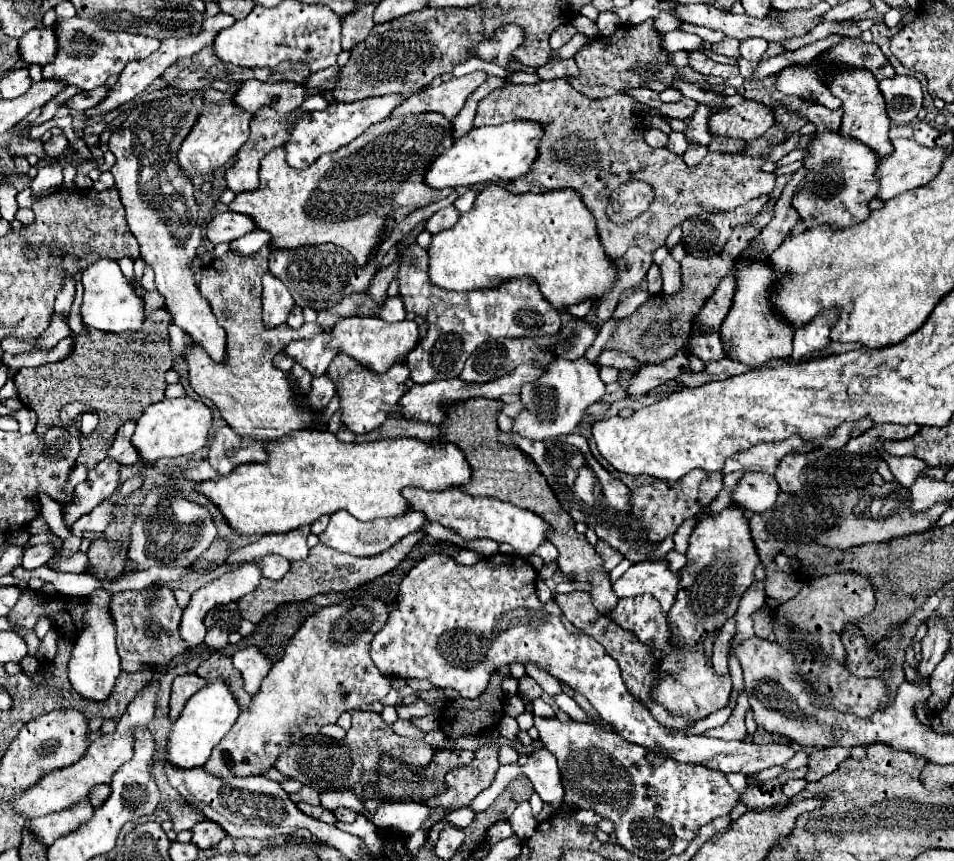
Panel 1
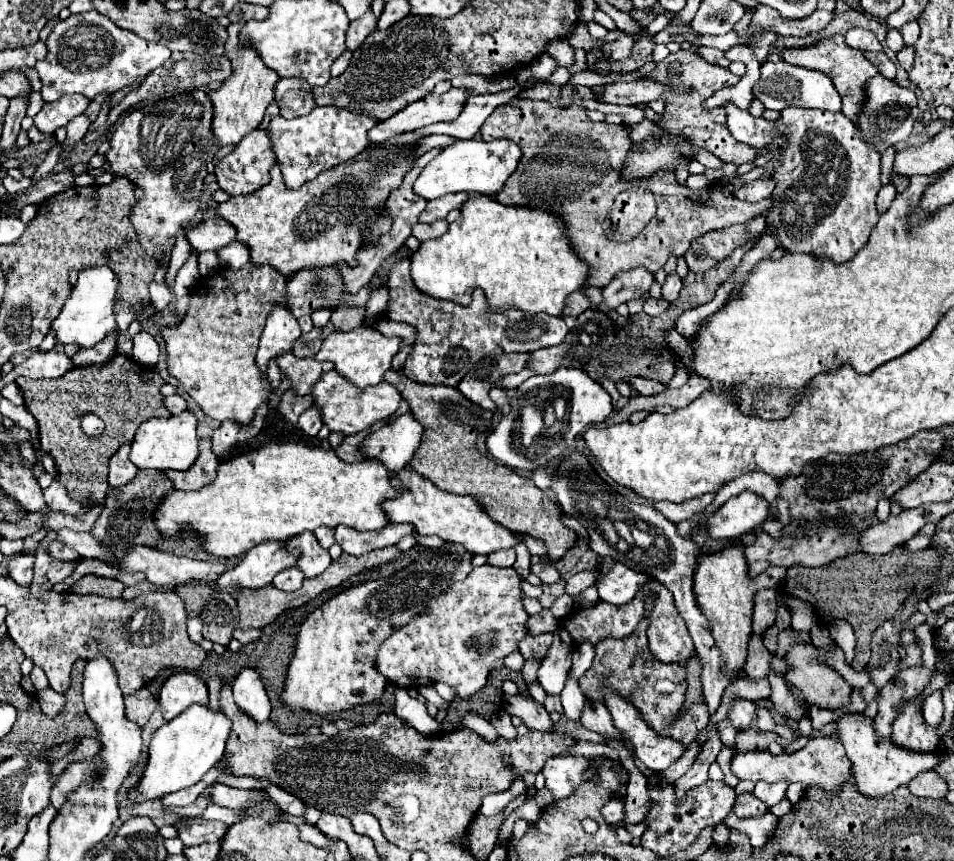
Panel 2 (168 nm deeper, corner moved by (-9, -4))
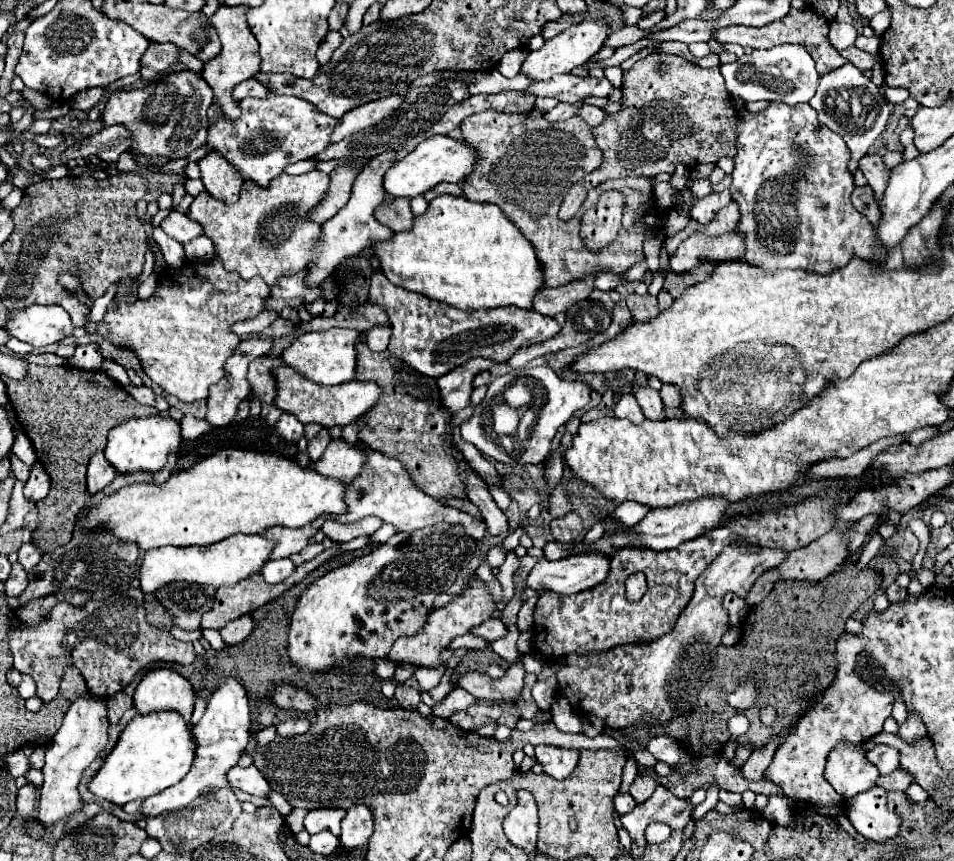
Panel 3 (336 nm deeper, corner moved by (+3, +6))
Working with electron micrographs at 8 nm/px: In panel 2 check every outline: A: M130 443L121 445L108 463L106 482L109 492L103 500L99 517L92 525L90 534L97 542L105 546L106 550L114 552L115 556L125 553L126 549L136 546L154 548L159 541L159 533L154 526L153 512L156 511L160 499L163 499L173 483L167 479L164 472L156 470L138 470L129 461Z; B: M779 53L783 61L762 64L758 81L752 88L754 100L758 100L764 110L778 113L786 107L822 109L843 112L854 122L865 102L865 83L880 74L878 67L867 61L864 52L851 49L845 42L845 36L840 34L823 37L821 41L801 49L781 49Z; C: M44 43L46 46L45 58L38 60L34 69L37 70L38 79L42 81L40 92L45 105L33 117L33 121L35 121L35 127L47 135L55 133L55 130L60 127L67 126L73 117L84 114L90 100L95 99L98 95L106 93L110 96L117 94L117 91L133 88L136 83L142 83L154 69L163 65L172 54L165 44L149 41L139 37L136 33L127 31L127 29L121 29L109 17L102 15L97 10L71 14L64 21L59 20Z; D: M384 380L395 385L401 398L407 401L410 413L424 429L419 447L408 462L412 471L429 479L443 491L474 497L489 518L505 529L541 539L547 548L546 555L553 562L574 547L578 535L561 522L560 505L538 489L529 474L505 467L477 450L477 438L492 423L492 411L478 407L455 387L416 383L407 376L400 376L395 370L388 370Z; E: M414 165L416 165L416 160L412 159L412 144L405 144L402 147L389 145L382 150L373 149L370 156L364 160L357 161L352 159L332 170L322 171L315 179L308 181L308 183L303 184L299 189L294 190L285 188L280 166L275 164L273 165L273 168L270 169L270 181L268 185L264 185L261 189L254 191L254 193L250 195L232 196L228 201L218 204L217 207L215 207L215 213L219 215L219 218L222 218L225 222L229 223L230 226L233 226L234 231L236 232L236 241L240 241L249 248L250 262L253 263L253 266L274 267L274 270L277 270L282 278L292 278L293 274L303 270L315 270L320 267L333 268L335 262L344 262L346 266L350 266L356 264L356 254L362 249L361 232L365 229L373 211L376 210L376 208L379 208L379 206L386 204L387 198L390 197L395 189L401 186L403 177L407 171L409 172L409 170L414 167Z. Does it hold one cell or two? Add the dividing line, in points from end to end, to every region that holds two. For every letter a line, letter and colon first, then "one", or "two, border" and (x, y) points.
A: two, border (138, 470), (130, 480), (121, 486), (109, 488)
B: two, border (783, 61), (824, 71), (832, 81), (840, 98), (841, 111)
C: two, border (89, 100), (82, 94), (74, 93), (64, 94), (51, 102), (45, 102)
D: one
E: one

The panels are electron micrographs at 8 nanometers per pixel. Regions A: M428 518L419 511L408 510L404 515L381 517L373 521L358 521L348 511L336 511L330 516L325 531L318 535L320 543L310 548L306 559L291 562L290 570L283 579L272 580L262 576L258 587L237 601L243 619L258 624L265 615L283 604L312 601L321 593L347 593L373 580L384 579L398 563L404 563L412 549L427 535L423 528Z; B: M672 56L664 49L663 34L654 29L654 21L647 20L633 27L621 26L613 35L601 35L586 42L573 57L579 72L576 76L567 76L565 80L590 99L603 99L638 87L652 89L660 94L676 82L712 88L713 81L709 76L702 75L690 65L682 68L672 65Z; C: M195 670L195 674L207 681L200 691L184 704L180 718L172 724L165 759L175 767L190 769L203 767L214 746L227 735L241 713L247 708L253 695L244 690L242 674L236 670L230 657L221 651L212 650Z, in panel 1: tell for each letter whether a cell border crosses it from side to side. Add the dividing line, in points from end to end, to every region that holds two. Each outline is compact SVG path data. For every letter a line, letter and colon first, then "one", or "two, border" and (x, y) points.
A: two, border (422, 530), (411, 532), (378, 554), (363, 557), (341, 552), (321, 542)
B: one
C: two, border (207, 682), (218, 678), (223, 679), (230, 686), (241, 709)

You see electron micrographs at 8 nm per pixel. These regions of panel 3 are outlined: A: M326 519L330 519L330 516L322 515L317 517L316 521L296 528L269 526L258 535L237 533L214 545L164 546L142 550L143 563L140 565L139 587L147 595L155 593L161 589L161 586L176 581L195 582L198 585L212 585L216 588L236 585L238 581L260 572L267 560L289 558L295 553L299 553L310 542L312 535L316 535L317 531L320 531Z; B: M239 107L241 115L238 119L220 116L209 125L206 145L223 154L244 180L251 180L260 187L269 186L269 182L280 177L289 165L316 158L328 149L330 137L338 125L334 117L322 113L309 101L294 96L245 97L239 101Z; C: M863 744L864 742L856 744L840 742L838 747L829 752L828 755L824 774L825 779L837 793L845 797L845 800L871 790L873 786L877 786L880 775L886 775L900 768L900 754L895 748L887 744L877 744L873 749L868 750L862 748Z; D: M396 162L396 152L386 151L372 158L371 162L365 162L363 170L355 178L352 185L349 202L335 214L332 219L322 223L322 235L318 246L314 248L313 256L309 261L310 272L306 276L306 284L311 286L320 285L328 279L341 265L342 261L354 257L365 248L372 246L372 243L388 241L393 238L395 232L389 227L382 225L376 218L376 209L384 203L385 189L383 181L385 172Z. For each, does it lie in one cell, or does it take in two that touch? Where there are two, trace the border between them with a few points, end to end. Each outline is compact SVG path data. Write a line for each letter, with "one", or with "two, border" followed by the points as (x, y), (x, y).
A: two, border (259, 535), (273, 542), (268, 559)
B: one
C: two, border (868, 750), (866, 757), (880, 774)
D: one

